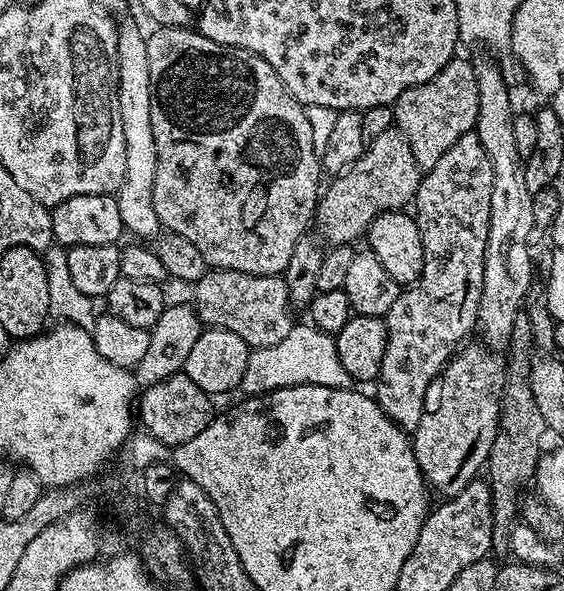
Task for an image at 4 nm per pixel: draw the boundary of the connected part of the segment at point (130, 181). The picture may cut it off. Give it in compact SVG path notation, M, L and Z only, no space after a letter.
M121 20L119 31L117 34L117 65L119 66L119 82L117 83L117 93L119 94L119 118L123 121L123 150L127 150L127 166L123 174L123 182L120 188L117 189L115 195L117 197L117 205L119 206L119 218L126 233L134 232L134 237L145 238L141 236L150 236L150 238L158 235L161 223L155 214L155 202L153 201L153 191L155 190L155 170L157 169L157 151L155 150L155 134L151 134L151 66L147 59L147 39L129 20Z

